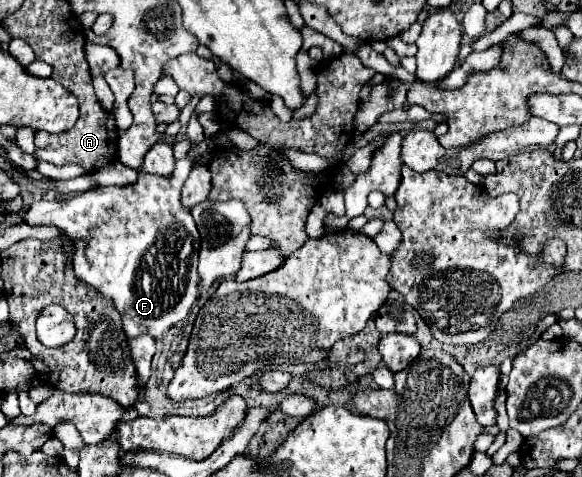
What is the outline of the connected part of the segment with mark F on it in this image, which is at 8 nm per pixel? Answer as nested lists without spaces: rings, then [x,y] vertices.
[[[183,158],[175,162],[173,176],[167,180],[163,176],[139,172],[137,182],[123,188],[105,186],[99,190],[87,190],[75,194],[67,200],[55,200],[55,202],[41,200],[31,204],[31,208],[23,218],[29,224],[53,224],[57,228],[61,226],[67,232],[67,236],[75,240],[73,268],[77,272],[77,278],[95,286],[113,302],[115,310],[121,314],[123,332],[129,340],[141,334],[149,334],[151,338],[163,336],[163,332],[167,332],[177,322],[187,318],[191,304],[199,296],[195,288],[195,284],[199,282],[197,276],[199,232],[195,228],[191,212],[187,212],[179,204],[181,188],[191,168],[193,162],[189,158]]]

